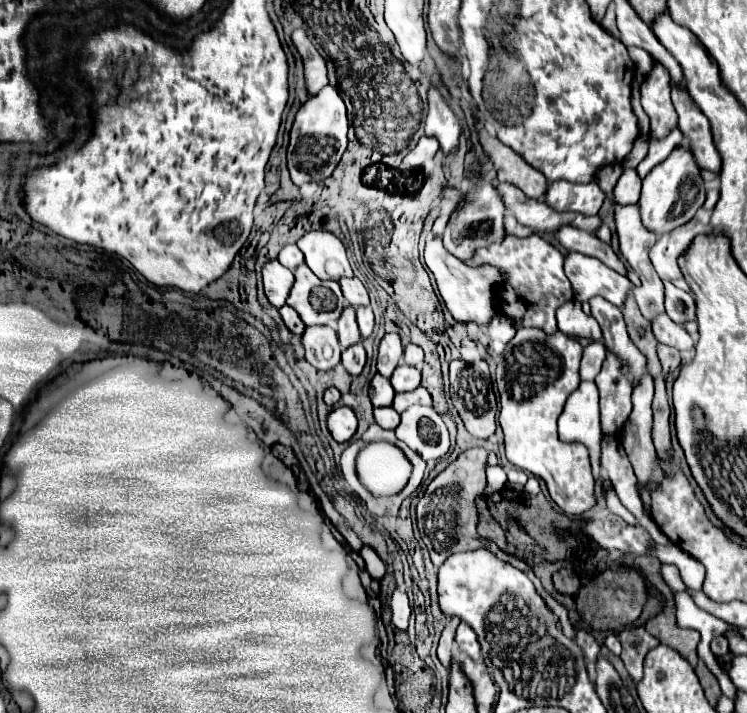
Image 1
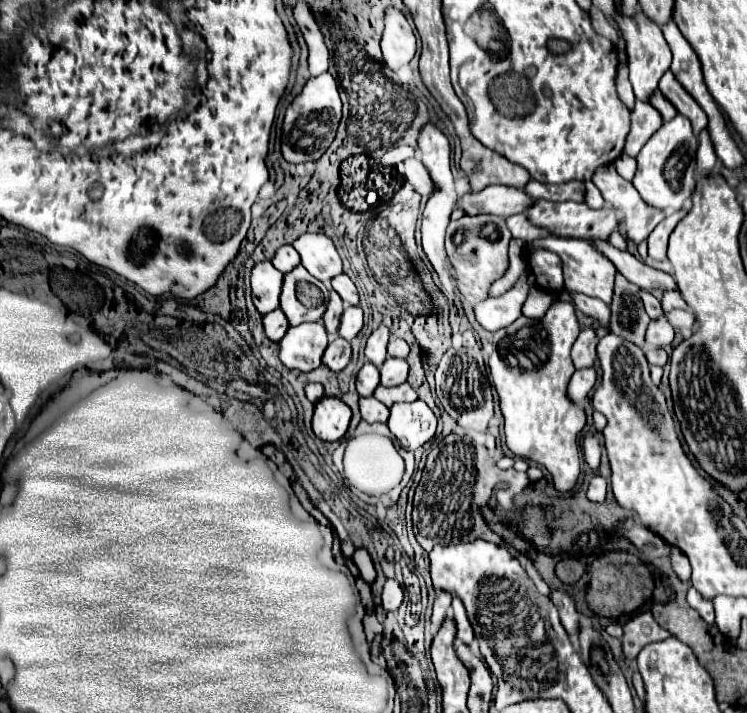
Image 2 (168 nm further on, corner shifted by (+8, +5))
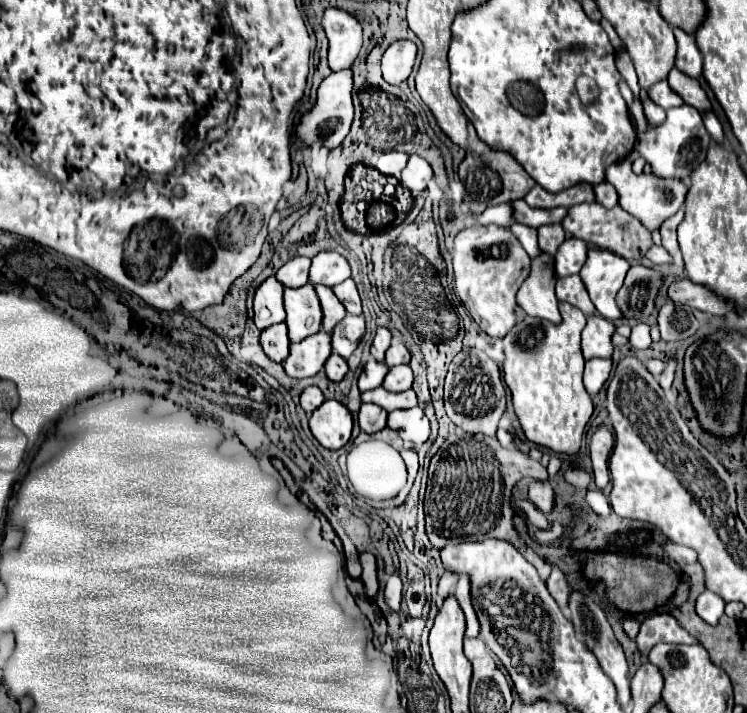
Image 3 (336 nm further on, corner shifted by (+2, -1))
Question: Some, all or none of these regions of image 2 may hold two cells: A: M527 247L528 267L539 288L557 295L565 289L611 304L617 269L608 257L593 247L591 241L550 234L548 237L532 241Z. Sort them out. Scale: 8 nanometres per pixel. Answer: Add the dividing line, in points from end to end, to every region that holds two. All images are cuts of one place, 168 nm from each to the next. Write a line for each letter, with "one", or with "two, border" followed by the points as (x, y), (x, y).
A: two, border (529, 253), (540, 248), (554, 252), (561, 261), (564, 288)

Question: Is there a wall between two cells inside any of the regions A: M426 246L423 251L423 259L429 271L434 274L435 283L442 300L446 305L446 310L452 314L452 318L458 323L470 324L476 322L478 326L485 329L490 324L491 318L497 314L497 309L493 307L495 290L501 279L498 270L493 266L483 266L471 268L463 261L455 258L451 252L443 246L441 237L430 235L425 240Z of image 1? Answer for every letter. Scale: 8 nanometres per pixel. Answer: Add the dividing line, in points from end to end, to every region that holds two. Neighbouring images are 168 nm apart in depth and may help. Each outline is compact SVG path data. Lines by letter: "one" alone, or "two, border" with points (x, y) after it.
A: one

